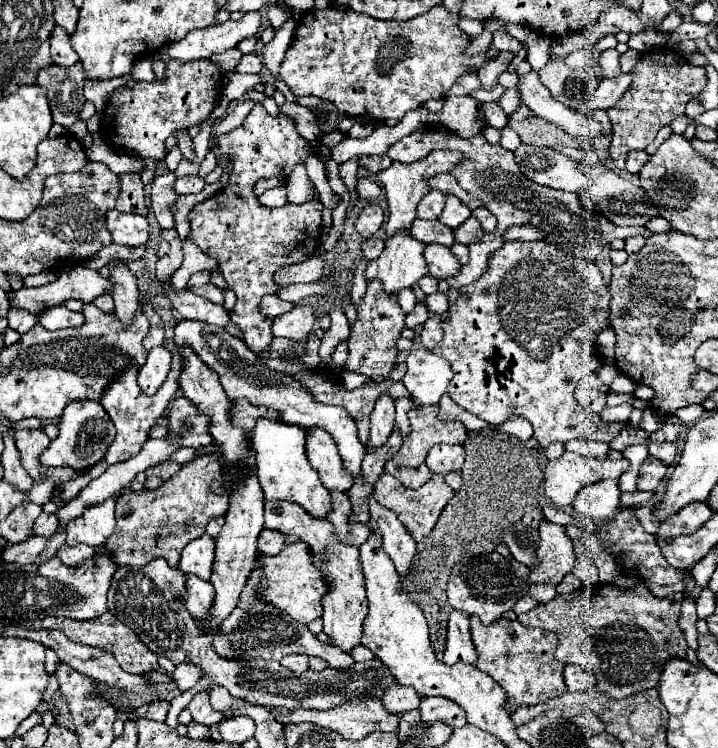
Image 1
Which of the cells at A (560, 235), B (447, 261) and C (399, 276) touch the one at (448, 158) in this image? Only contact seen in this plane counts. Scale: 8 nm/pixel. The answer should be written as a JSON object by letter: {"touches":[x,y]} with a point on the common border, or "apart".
{"A":{"touches":[434,150]},"B":"apart","C":{"touches":[397,231]}}

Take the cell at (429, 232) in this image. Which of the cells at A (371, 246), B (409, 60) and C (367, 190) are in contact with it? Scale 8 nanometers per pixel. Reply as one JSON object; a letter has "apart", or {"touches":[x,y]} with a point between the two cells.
{"A":"apart","B":"apart","C":"apart"}

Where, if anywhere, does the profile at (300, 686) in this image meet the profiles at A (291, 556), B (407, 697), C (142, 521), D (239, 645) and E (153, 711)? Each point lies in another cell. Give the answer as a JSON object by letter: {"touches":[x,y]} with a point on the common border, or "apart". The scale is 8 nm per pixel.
{"A":"apart","B":{"touches":[387,688]},"C":{"touches":[150,562]},"D":{"touches":[236,658]},"E":{"touches":[167,711]}}

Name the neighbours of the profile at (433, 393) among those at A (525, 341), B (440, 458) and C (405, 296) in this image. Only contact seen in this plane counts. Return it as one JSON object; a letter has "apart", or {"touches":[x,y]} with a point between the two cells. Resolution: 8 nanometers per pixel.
{"A":{"touches":[449,364]},"B":"apart","C":"apart"}

